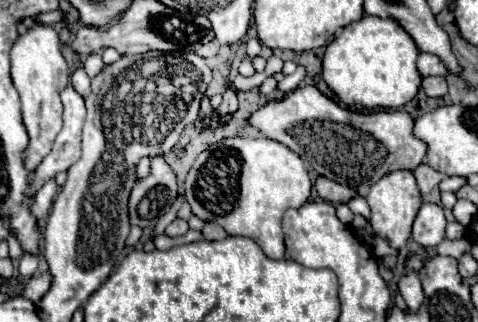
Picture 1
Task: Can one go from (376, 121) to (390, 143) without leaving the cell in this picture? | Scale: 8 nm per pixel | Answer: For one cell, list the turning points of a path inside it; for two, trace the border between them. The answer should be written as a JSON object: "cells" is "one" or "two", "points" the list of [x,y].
{"cells":"one","points":[[380,133]]}

